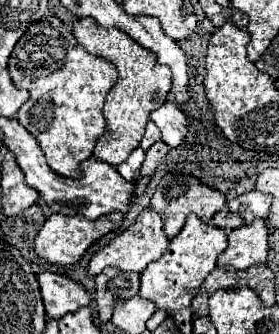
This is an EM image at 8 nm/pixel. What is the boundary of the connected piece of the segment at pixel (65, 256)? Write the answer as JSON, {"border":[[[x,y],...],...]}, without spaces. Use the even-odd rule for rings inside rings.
{"border":[[[113,211],[113,213],[107,213],[107,215],[101,215],[97,219],[87,219],[87,217],[79,217],[79,215],[51,215],[45,219],[41,231],[37,233],[35,237],[35,253],[51,263],[51,265],[73,265],[81,259],[81,255],[99,239],[103,237],[105,233],[109,233],[111,229],[115,229],[119,225],[119,221],[123,219],[121,213]]]}

